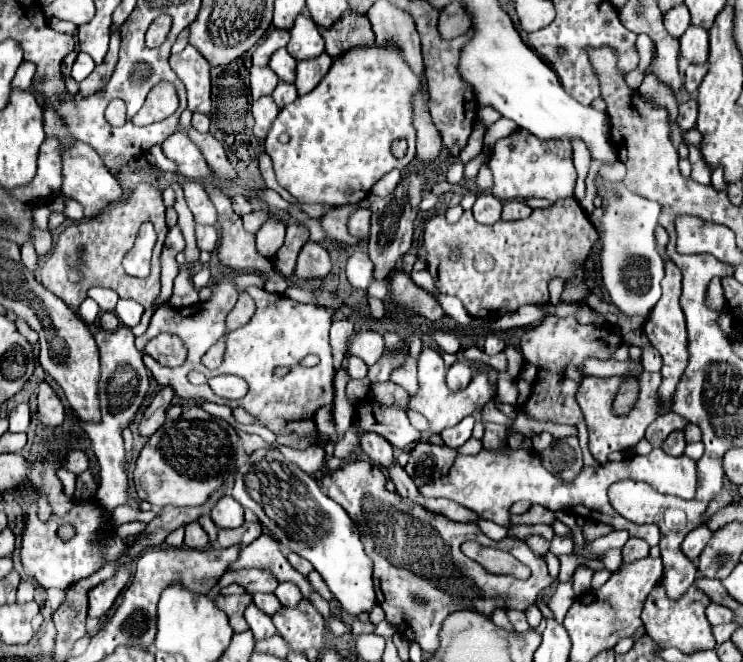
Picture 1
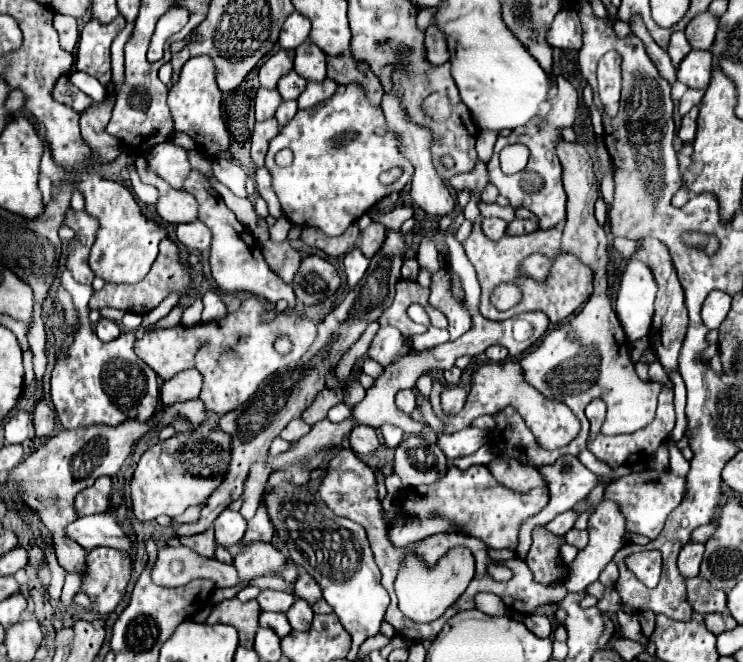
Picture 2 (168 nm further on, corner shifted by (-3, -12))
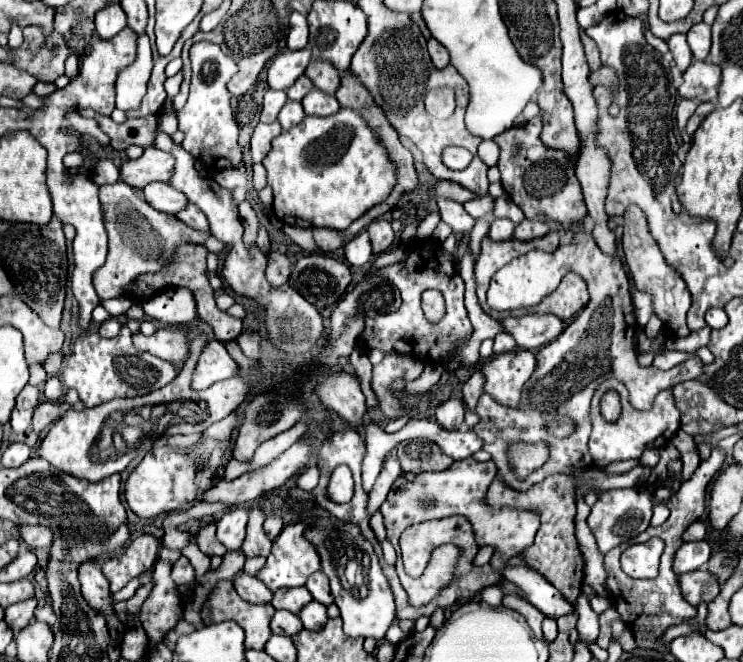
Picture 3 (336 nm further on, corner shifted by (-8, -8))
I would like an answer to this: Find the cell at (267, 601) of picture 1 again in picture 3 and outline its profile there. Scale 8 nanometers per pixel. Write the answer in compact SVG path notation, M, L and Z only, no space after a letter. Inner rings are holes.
M277 610L275 616L273 616L273 620L271 620L271 630L275 634L295 636L297 632L303 630L303 624L301 624L299 616L293 616L291 612L285 612L285 610Z

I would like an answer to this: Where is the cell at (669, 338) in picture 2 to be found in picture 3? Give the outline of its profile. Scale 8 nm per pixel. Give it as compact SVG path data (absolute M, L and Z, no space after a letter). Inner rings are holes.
M635 204L627 206L627 210L623 212L623 250L625 250L625 260L631 270L635 286L641 292L647 292L653 296L653 310L663 320L665 328L669 328L669 332L675 336L687 336L689 328L687 328L685 316L691 304L689 290L685 288L685 282L677 276L677 272L673 272L673 268L665 264L665 258L661 256L661 250L657 248L657 242L649 232L647 218L643 210Z

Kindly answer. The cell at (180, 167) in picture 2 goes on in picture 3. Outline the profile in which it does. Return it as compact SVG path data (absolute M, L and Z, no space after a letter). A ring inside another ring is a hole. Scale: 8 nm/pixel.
M153 146L145 148L143 156L137 160L125 160L119 166L121 180L131 188L141 190L149 182L169 182L173 176L173 156L169 152L157 150Z

